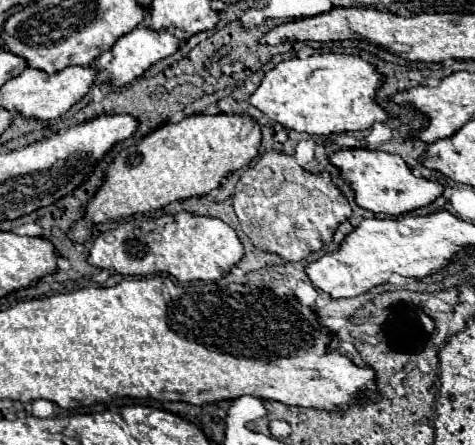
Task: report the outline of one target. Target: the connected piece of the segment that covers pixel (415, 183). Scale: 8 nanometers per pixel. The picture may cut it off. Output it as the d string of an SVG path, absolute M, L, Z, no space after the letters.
M346 148L346 150L334 152L330 156L330 162L342 170L344 180L356 192L358 206L372 210L376 214L400 216L400 214L418 210L422 206L428 206L444 192L444 186L440 182L414 176L408 164L398 154L388 154L380 150L364 150L364 148Z

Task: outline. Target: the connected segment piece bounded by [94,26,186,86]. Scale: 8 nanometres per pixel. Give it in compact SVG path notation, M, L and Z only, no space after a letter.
M136 26L130 34L124 34L122 38L118 38L118 42L104 52L98 60L96 60L96 68L100 72L108 72L110 74L110 82L114 86L124 86L128 82L132 82L134 78L142 76L152 64L172 56L176 50L180 50L180 46L186 44L186 36L178 38L166 30L150 30L146 26Z

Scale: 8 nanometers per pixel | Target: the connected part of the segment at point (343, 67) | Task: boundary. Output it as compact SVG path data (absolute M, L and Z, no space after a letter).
M318 54L310 58L290 58L266 72L250 104L266 112L284 128L328 136L368 130L376 122L386 122L390 114L376 102L376 92L384 76L358 54Z

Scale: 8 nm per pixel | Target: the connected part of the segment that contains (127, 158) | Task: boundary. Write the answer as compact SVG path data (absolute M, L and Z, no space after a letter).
M190 114L174 124L164 124L158 130L144 136L140 142L124 148L118 158L110 164L106 170L106 178L102 188L96 192L96 196L88 202L86 208L86 220L92 218L94 212L102 212L108 220L128 218L134 214L146 214L154 210L162 210L166 204L176 200L186 200L192 196L206 196L208 192L216 190L222 182L222 178L228 172L240 170L248 166L256 156L260 148L260 124L250 118L248 114Z

